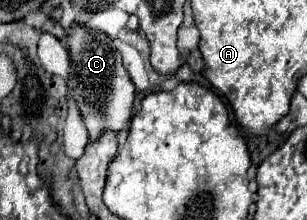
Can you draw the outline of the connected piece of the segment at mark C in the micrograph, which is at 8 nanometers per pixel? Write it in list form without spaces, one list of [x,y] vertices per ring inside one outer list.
[[[83,24],[75,26],[69,36],[69,62],[71,76],[77,80],[77,88],[73,92],[73,100],[85,120],[85,128],[89,132],[89,140],[99,140],[105,130],[121,132],[129,128],[133,118],[133,100],[135,100],[135,84],[123,66],[121,54],[115,50],[113,40],[103,32],[85,30]]]

